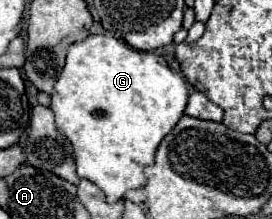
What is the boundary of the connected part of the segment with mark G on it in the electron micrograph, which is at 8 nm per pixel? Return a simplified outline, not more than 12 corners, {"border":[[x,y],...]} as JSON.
{"border":[[108,35],[68,49],[50,109],[108,203],[146,185],[188,89]]}

